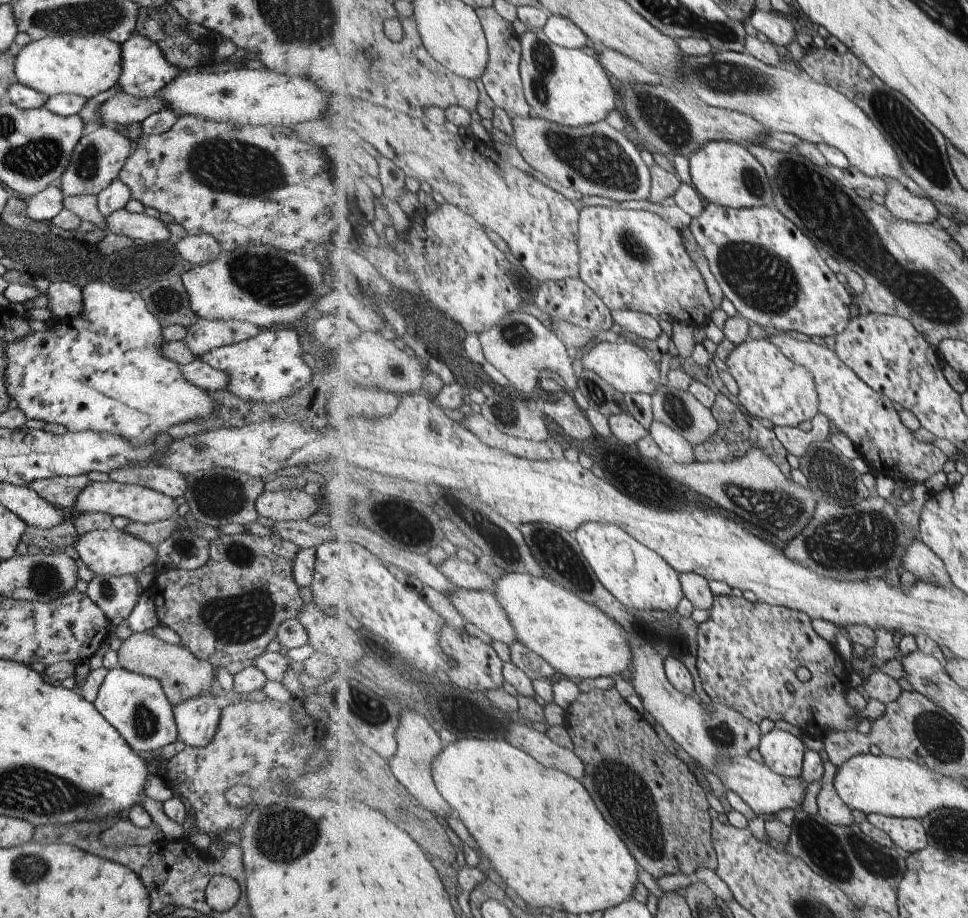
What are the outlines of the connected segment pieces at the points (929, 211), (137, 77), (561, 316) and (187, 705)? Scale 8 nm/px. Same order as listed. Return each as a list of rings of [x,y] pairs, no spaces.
[[[897,179],[885,180],[888,184],[885,204],[897,218],[916,223],[936,223],[939,212],[928,196],[919,197],[911,194],[905,188],[904,182]]]
[[[133,31],[132,35],[121,44],[121,74],[115,85],[120,86],[120,92],[138,99],[149,98],[157,94],[166,82],[169,82],[181,69],[170,65],[162,55],[156,42]]]
[[[568,278],[563,281],[544,281],[533,302],[541,312],[550,316],[551,319],[570,322],[571,324],[596,330],[601,333],[612,333],[615,320],[612,310],[605,304],[605,301],[580,279]]]
[[[211,690],[174,706],[177,740],[190,747],[207,746],[216,729],[222,703],[222,697]]]

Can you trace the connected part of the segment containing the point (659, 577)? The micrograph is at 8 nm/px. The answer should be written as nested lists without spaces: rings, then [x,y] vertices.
[[[585,522],[574,535],[590,567],[607,590],[626,607],[645,611],[666,610],[669,614],[677,612],[685,597],[680,573],[657,551],[651,550],[618,525],[609,523]]]

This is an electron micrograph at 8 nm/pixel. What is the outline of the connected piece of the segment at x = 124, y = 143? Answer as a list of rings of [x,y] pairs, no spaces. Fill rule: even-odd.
[[[97,126],[88,129],[72,150],[70,163],[57,182],[60,191],[65,195],[96,195],[117,178],[118,172],[125,164],[131,152],[130,140],[124,132],[113,127]]]

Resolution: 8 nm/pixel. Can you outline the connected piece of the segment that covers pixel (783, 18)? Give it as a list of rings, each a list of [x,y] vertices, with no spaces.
[[[755,10],[747,19],[777,46],[786,48],[795,41],[795,36],[797,36],[791,18],[785,14],[777,14],[777,11],[762,12],[761,10]]]

